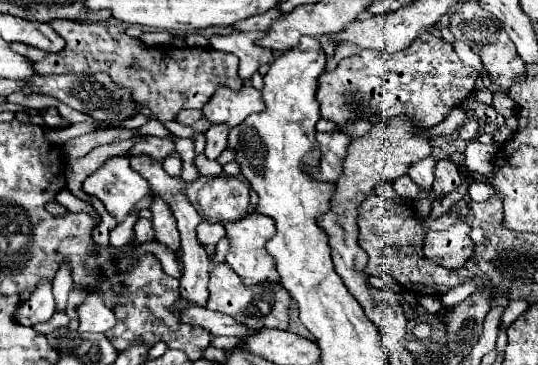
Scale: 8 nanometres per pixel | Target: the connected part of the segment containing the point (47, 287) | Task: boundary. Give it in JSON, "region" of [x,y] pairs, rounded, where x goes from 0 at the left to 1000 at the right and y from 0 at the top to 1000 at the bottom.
{"region":[[[72,770],[58,803],[58,814],[46,825],[46,836],[35,847],[32,874],[35,885],[69,890],[95,874],[102,858],[102,819],[99,819],[99,775],[95,770]]]}

